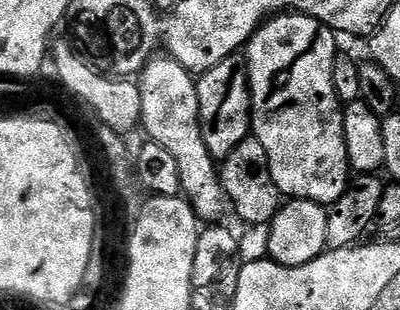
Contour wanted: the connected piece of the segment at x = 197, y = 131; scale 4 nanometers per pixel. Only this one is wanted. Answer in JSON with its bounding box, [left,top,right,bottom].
[137,54,225,221]

